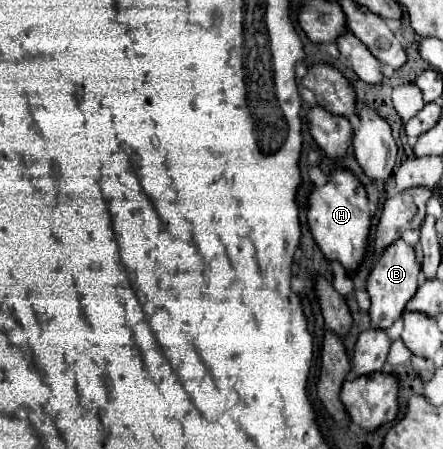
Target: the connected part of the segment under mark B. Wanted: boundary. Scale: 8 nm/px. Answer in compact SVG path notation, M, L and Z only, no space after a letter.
M397 239L381 253L379 261L375 263L367 279L367 293L371 295L371 309L369 309L371 327L389 329L395 323L395 319L401 317L407 301L417 291L417 273L419 273L419 263L415 261L415 251L403 239Z

